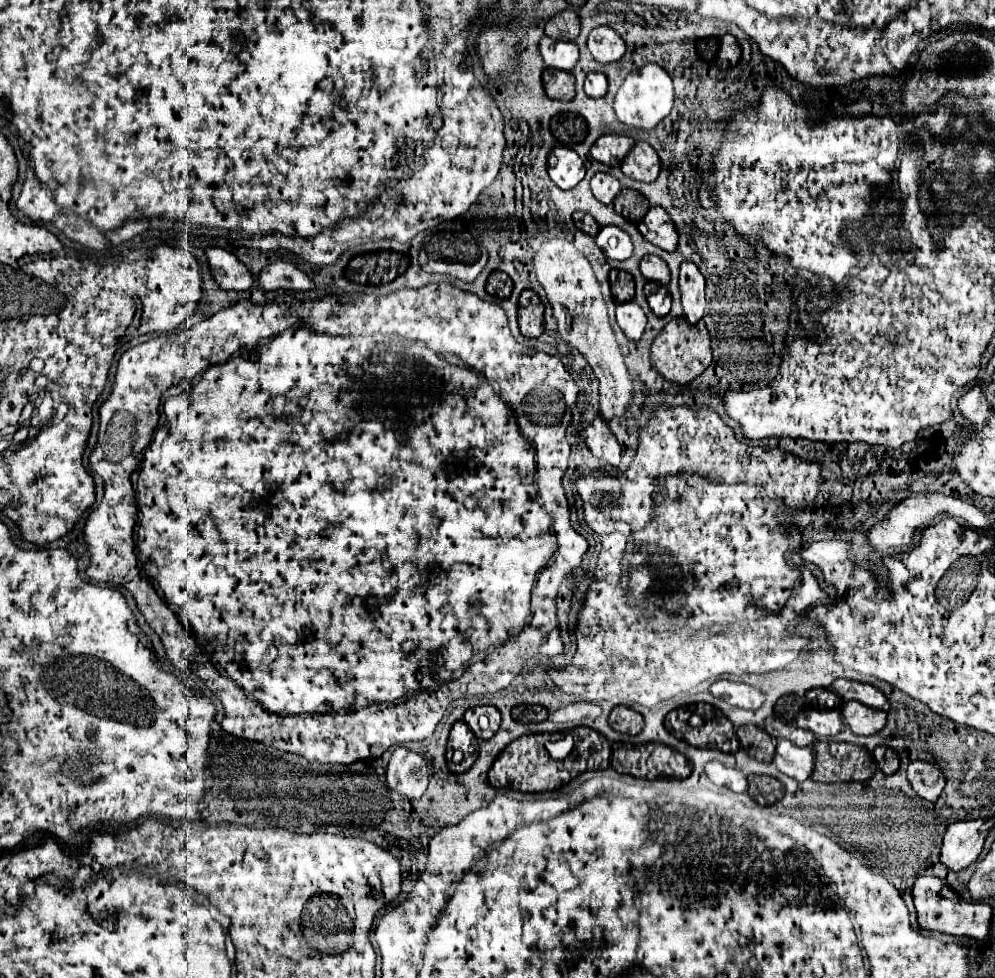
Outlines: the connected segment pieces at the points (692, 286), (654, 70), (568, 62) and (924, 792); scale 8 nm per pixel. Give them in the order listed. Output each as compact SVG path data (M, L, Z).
M690 261L680 265L680 293L682 293L682 307L686 321L690 325L698 323L704 315L706 299L704 299L704 277L698 267Z
M642 65L640 69L632 71L626 81L620 85L616 99L614 99L614 111L620 119L620 123L636 129L654 129L672 109L674 103L674 87L672 77L668 71L660 65Z
M542 37L538 47L540 47L540 55L544 63L552 69L572 71L578 61L578 47L572 41L558 41L550 37Z
M914 761L908 765L908 781L912 789L926 801L936 801L946 783L942 771L926 761Z

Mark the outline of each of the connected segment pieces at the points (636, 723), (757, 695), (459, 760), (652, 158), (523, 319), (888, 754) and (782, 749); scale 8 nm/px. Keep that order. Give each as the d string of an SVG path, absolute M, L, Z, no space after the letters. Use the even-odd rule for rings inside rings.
M614 707L608 719L610 727L618 733L640 733L644 727L642 715L628 707Z
M720 681L720 683L716 683L716 687L720 689L720 695L724 695L724 699L734 707L758 709L764 703L764 695L746 683Z
M456 721L450 739L448 739L448 749L446 749L446 763L452 773L464 773L468 771L478 757L478 745L476 737L464 725L464 721Z
M636 141L632 151L622 161L622 173L644 183L656 181L660 173L660 159L654 147L646 141Z
M526 289L520 295L518 325L524 337L540 337L544 331L544 305L532 289Z
M876 747L872 755L882 773L894 773L898 769L898 757L890 747Z
M786 739L778 741L774 755L774 765L778 767L778 771L786 773L796 781L806 781L812 773L812 763L814 763L812 747L796 747Z

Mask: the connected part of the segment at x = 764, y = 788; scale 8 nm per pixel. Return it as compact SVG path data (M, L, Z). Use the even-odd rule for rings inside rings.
M748 775L748 795L760 805L772 805L780 797L778 777L770 775Z

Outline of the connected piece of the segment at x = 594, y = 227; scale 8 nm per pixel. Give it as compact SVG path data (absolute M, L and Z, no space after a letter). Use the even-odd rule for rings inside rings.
M574 213L572 215L574 217L574 223L576 223L576 227L582 231L582 233L586 233L586 235L590 235L590 237L594 237L596 233L598 233L598 223L596 223L596 219L592 217L592 215L588 215L588 213Z

